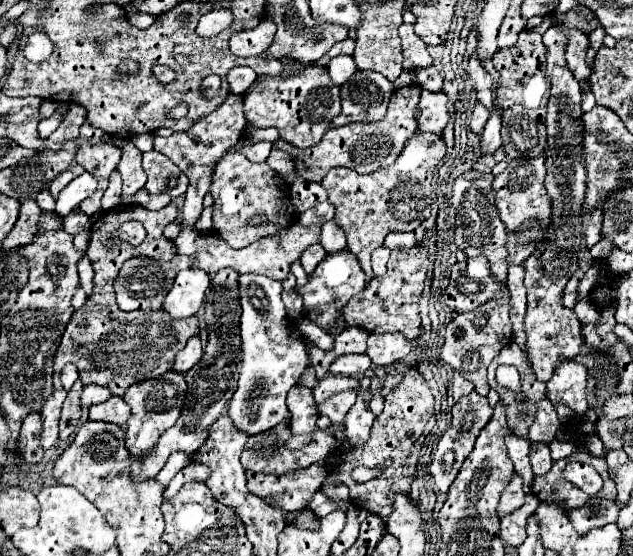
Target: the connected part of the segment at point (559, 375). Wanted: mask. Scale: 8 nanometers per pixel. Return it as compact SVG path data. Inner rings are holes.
M578 360L560 362L554 370L554 376L548 380L548 400L552 404L562 402L570 406L576 414L584 414L588 410L586 404L586 368Z

